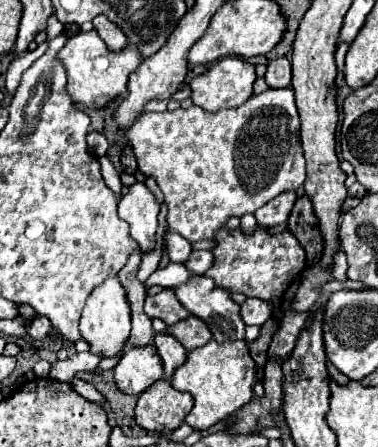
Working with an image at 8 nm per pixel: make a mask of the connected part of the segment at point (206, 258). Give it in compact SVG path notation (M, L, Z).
M193 252L185 262L185 266L195 274L205 274L213 266L213 260L215 258L211 252Z

